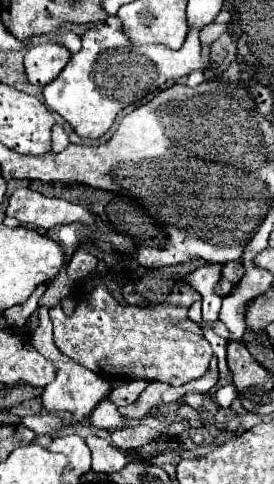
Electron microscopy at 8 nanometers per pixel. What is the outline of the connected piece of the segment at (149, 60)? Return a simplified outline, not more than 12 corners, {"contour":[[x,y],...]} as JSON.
{"contour":[[95,24],[43,88],[81,138],[103,136],[137,94],[211,68],[197,28],[181,50]]}

